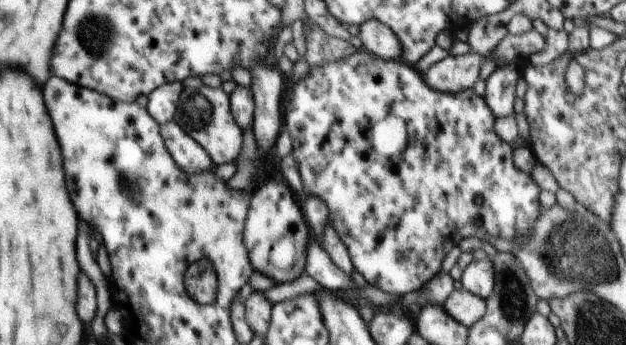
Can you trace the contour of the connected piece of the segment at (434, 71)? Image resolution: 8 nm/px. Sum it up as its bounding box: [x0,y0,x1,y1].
[424,50,483,93]

